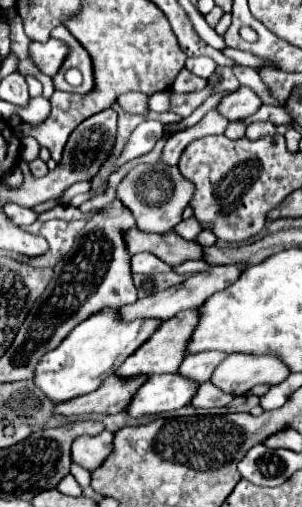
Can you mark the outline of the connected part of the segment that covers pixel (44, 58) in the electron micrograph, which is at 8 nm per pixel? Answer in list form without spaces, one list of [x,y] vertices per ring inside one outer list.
[[[55,38],[47,40],[45,44],[41,42],[31,42],[29,44],[29,58],[33,60],[33,64],[47,76],[55,76],[59,70],[59,64],[65,60],[65,52],[69,48],[61,42],[57,42]]]

